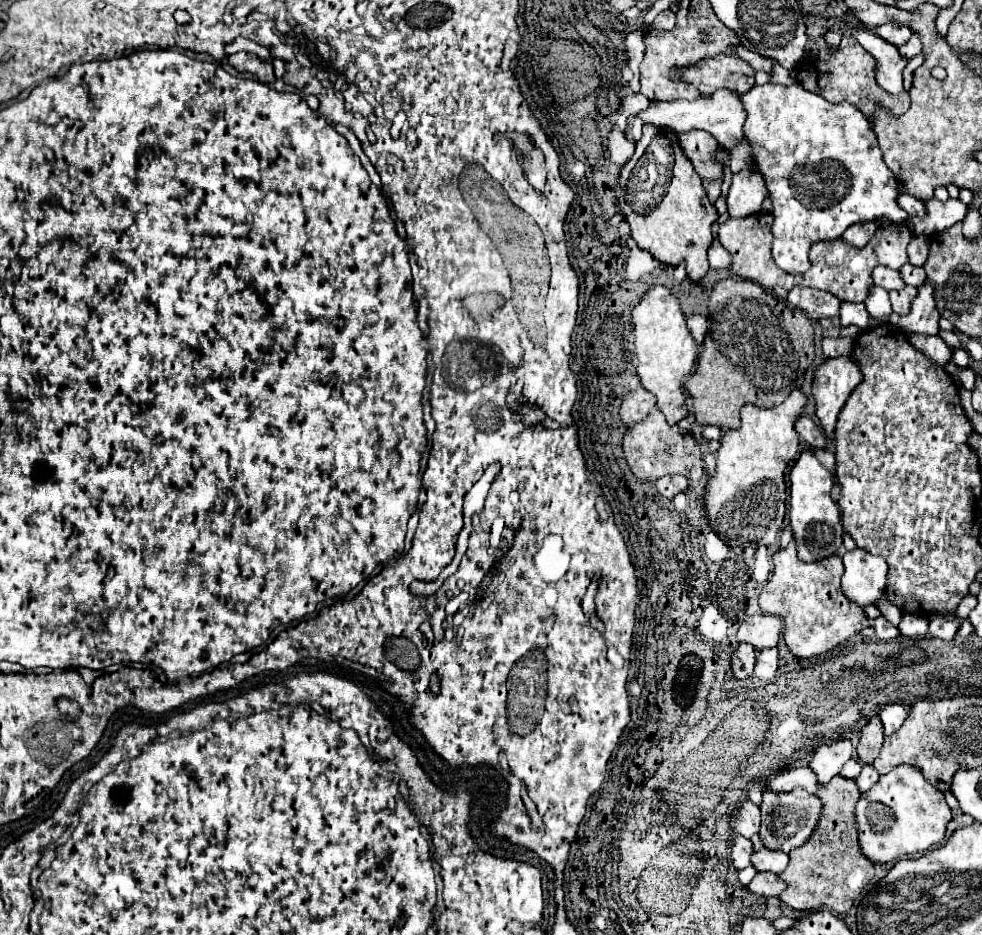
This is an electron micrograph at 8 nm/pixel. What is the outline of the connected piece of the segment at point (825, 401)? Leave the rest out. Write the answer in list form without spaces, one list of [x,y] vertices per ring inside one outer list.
[[[851,354],[825,360],[815,370],[813,396],[817,404],[817,418],[821,420],[827,438],[833,438],[837,414],[861,380],[863,374],[859,370],[859,362]]]

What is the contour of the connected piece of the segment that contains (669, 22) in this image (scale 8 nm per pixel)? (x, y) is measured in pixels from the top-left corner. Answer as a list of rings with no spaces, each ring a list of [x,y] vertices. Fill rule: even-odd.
[[[663,10],[655,22],[653,22],[653,28],[659,28],[659,30],[671,30],[676,24],[676,14],[671,10]]]

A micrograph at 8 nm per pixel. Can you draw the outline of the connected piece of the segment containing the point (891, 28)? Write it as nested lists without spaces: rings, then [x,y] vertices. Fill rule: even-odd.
[[[887,22],[887,24],[883,24],[883,26],[877,26],[875,32],[877,32],[883,40],[887,40],[887,42],[891,42],[891,44],[895,44],[895,46],[905,44],[905,42],[909,40],[909,36],[913,34],[913,30],[909,30],[909,28],[907,28],[905,24],[901,24],[901,22]]]

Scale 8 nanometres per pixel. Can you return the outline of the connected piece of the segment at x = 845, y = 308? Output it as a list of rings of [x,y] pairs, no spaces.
[[[843,302],[841,304],[841,310],[839,310],[839,316],[841,316],[841,326],[849,326],[849,324],[855,324],[859,328],[865,328],[867,326],[867,320],[869,320],[869,314],[867,314],[867,308],[863,302]]]

